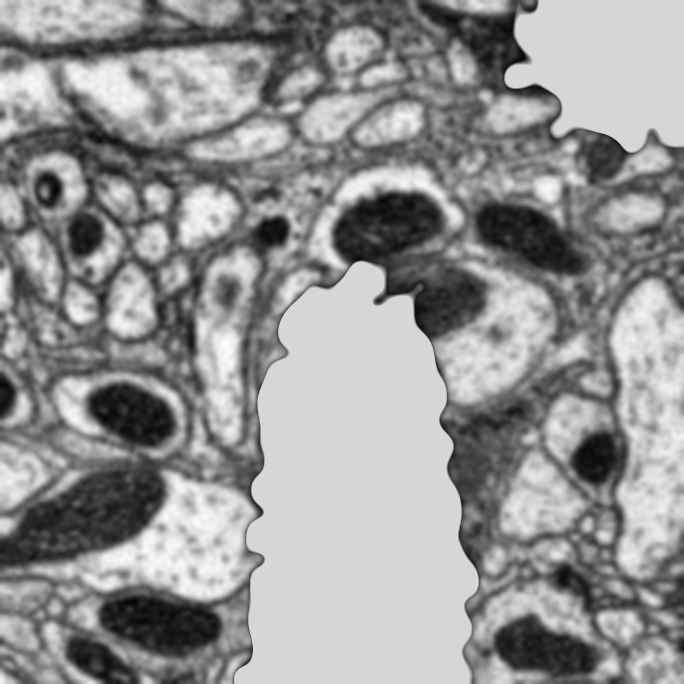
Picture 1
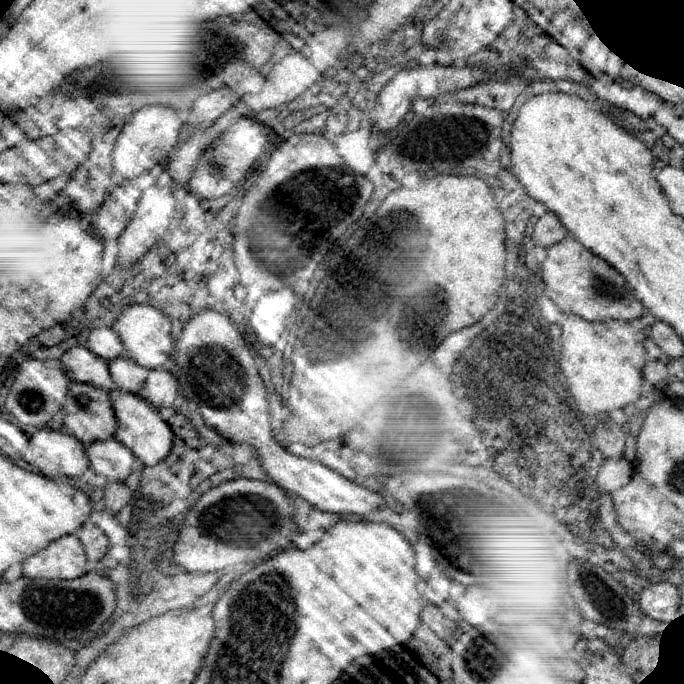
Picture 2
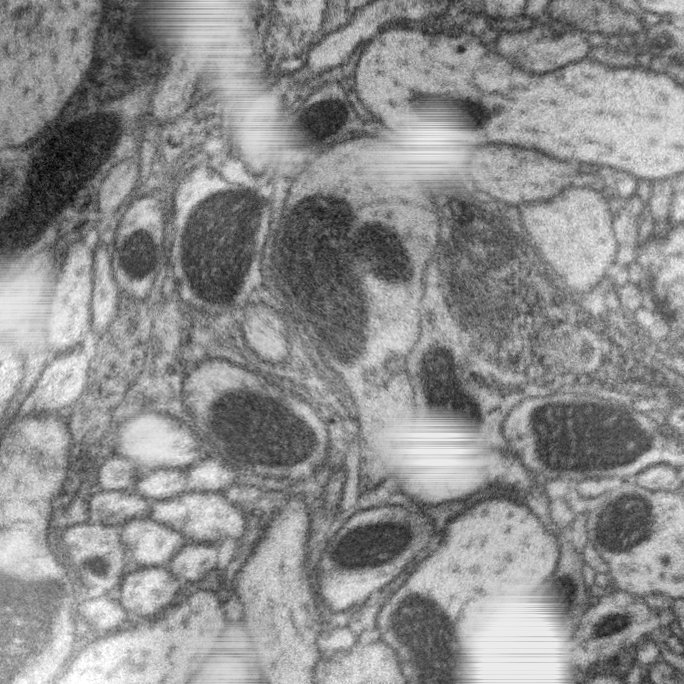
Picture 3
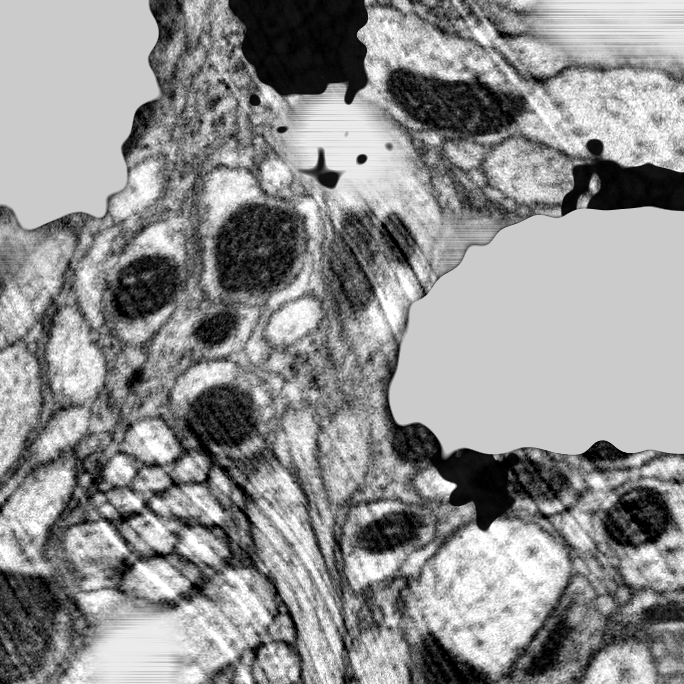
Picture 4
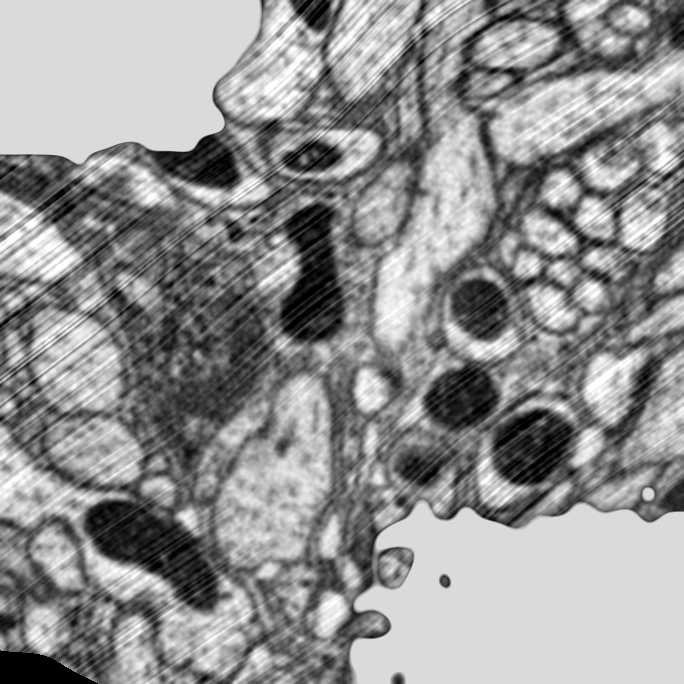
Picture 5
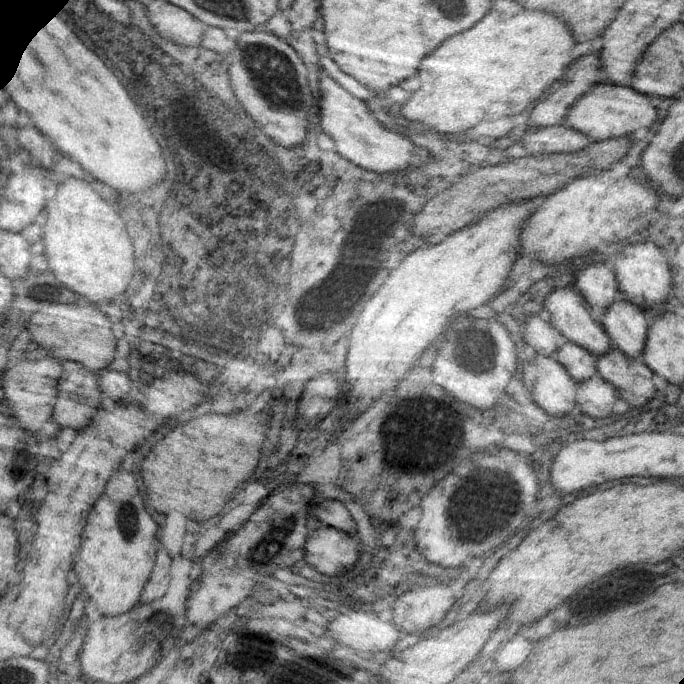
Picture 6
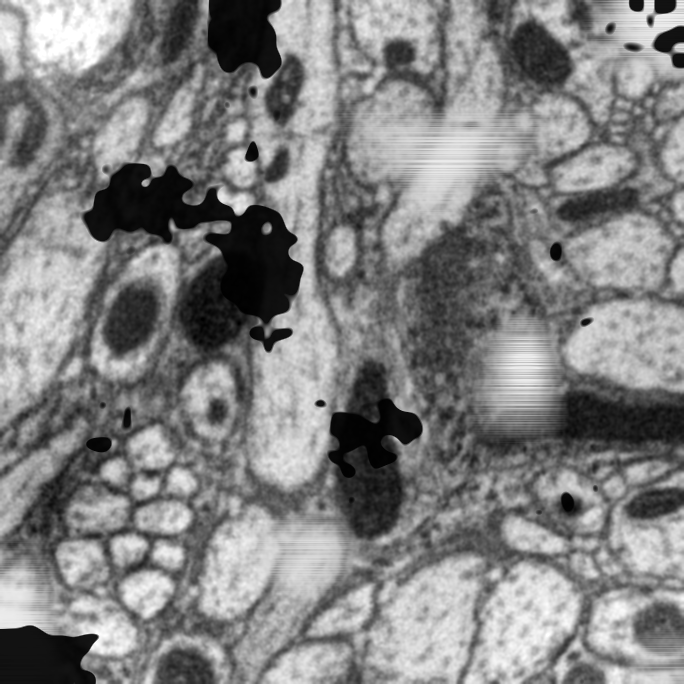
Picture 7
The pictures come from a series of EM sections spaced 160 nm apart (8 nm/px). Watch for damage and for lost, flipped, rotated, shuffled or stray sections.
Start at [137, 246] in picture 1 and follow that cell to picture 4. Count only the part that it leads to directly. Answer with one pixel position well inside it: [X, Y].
[153, 479]

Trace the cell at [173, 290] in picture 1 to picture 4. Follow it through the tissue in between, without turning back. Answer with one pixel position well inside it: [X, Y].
[192, 467]

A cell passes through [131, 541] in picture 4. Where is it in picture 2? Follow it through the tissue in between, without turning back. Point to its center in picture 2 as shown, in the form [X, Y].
[88, 417]

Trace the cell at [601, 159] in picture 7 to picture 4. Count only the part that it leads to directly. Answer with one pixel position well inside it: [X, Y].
[530, 174]

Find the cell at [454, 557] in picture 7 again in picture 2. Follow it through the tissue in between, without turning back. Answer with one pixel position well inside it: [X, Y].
[159, 661]

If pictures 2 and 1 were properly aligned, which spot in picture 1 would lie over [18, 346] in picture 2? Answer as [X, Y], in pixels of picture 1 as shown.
[70, 129]

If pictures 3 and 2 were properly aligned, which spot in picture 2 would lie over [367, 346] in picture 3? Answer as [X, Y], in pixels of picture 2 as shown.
[348, 357]

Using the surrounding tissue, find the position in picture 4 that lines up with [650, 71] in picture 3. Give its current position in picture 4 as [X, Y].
[652, 67]

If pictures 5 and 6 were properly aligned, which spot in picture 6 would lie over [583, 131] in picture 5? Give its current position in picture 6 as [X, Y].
[633, 228]

